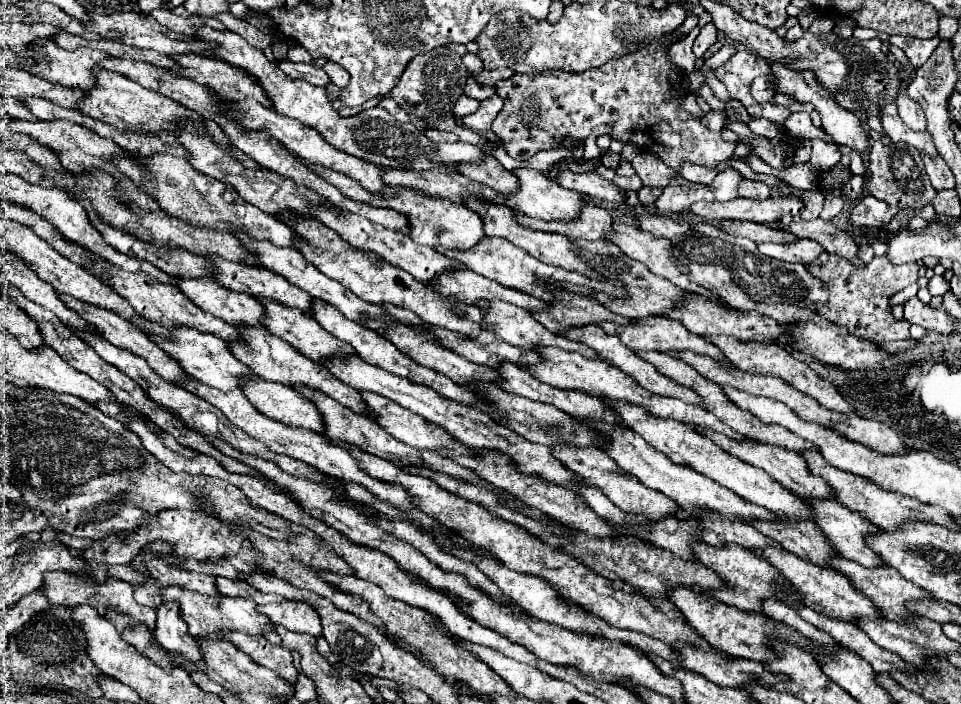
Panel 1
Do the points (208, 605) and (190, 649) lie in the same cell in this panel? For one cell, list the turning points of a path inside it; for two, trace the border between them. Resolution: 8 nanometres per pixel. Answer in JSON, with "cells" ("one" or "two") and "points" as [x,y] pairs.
{"cells":"two","points":[[163,603],[175,602],[179,604],[180,616],[183,617],[185,625],[188,627],[189,635],[197,639]]}

